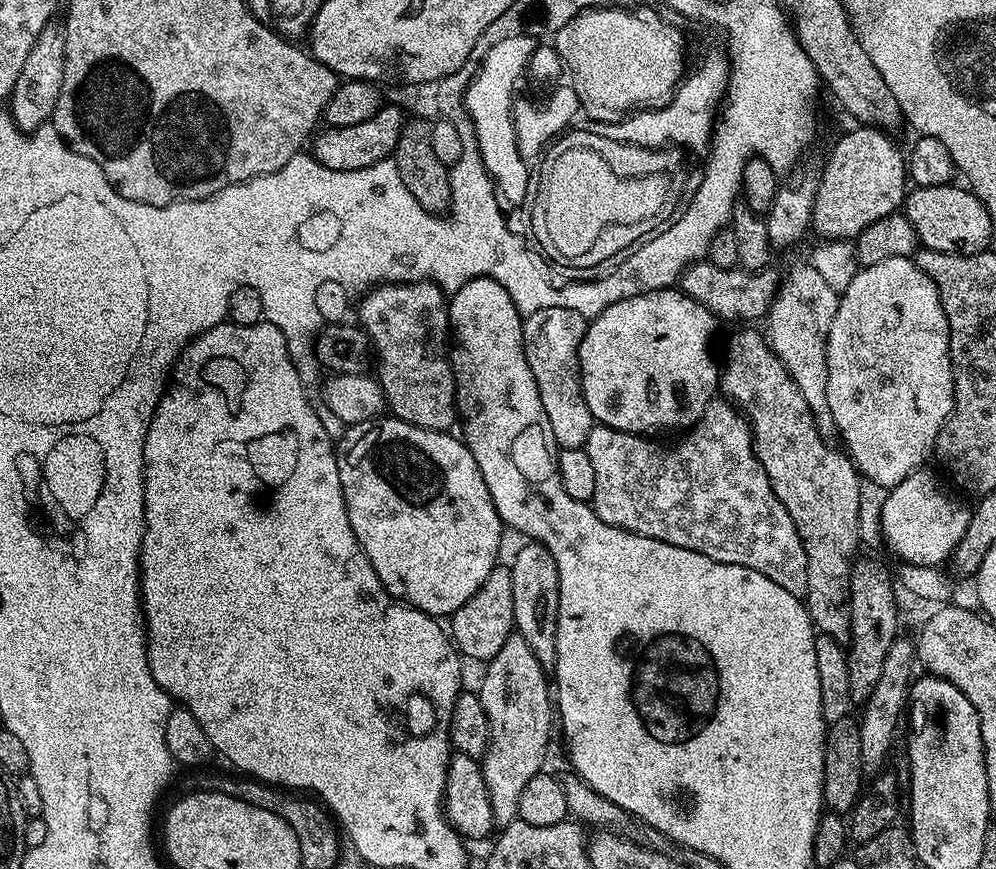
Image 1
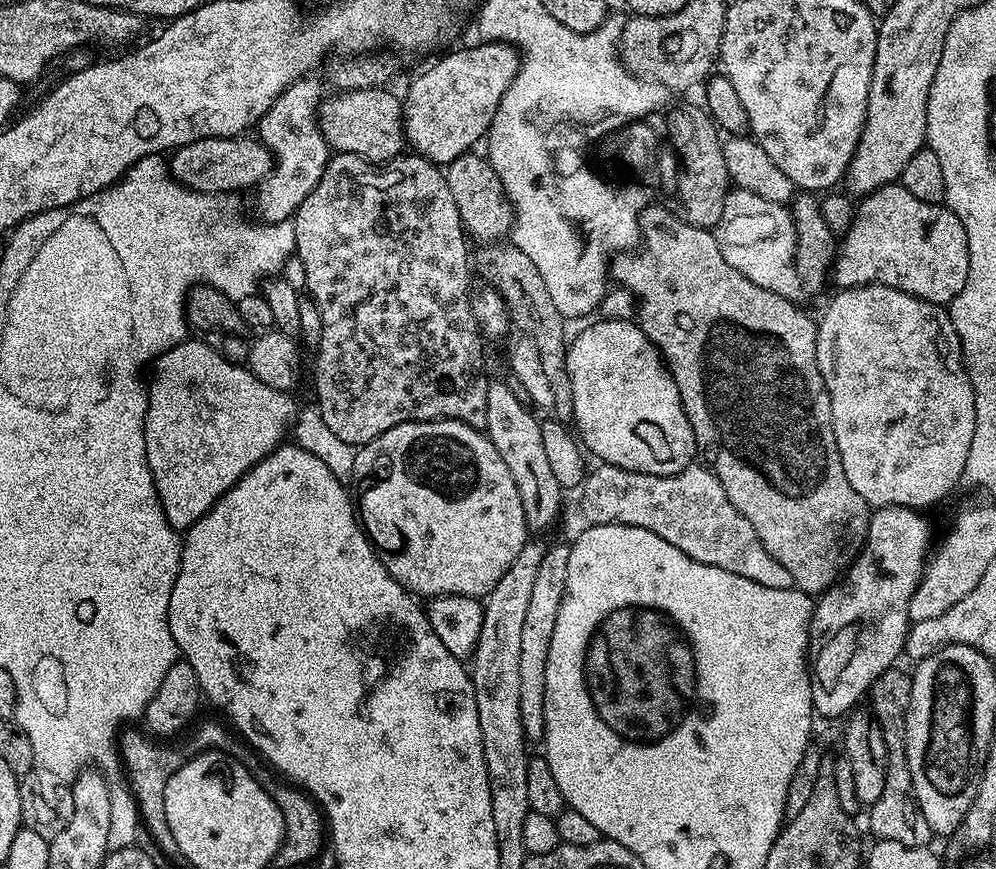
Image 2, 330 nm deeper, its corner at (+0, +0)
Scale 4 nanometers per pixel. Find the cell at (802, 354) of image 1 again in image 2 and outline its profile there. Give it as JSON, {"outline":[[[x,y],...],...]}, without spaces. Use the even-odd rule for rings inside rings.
{"outline":[[[731,189],[722,210],[722,218],[714,229],[723,258],[754,286],[774,290],[782,298],[799,301],[806,289],[796,269],[797,234],[791,211],[783,204],[768,201],[748,190]]]}

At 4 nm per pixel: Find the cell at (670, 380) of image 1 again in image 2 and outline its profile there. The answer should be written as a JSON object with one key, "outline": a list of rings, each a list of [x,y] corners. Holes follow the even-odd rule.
{"outline":[[[603,318],[597,321],[597,324],[582,329],[576,337],[573,335],[568,346],[570,386],[574,394],[571,423],[581,445],[591,455],[593,452],[597,461],[619,468],[659,476],[678,474],[693,463],[695,456],[692,455],[697,455],[696,435],[686,418],[678,386],[661,357],[660,349],[650,342],[639,323]]]}

